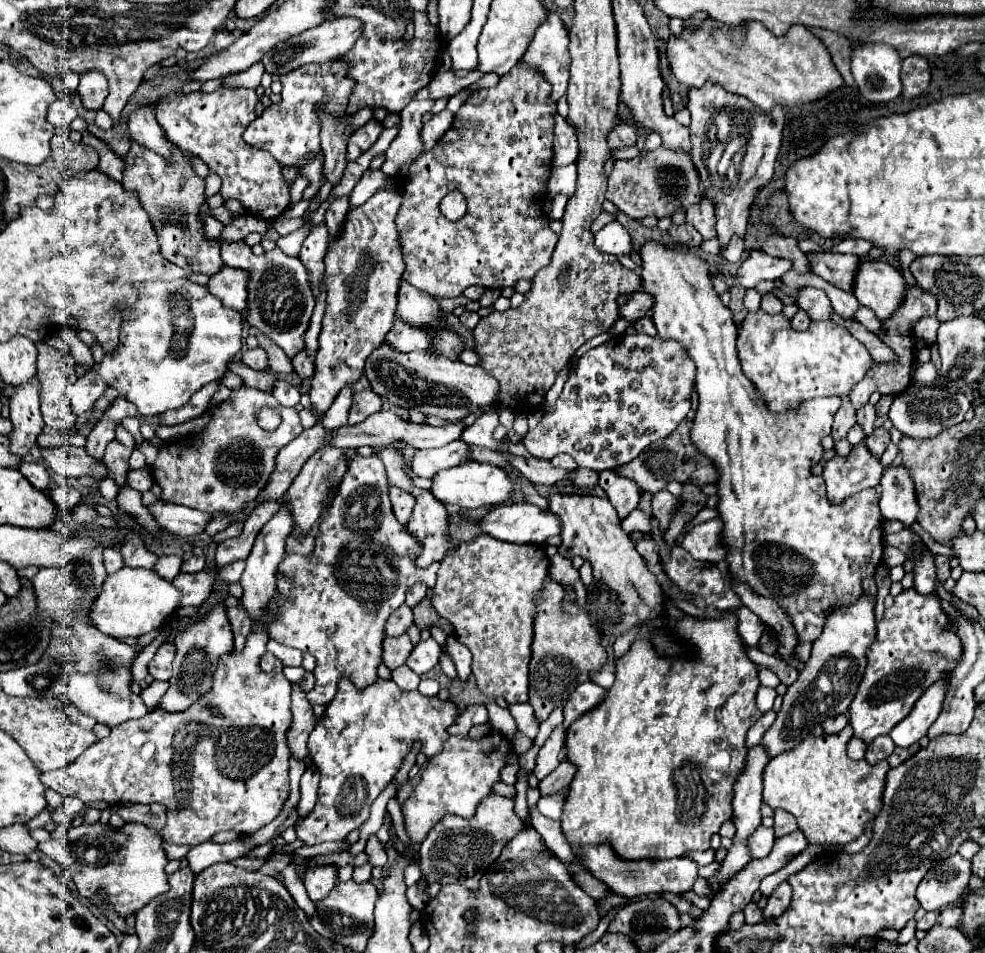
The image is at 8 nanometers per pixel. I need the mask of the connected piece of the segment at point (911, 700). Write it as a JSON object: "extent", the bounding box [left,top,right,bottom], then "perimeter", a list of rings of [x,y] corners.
{"extent":[850,587,962,745],"perimeter":[[[914,587],[904,589],[890,609],[886,609],[884,619],[876,625],[876,641],[868,649],[868,665],[864,671],[864,677],[860,681],[858,693],[854,701],[850,703],[850,725],[854,727],[854,735],[862,739],[866,745],[872,743],[878,735],[888,735],[896,723],[900,723],[916,705],[918,697],[942,677],[942,673],[952,673],[954,665],[962,659],[962,641],[956,633],[950,633],[948,629],[948,617],[940,609],[938,597],[926,597],[916,593]]]}

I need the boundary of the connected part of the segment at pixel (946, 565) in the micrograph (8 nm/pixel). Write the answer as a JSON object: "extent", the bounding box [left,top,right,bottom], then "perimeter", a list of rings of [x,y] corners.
{"extent":[936,557,950,581],"perimeter":[[[936,557],[936,573],[938,573],[938,581],[946,581],[950,577],[950,557]]]}

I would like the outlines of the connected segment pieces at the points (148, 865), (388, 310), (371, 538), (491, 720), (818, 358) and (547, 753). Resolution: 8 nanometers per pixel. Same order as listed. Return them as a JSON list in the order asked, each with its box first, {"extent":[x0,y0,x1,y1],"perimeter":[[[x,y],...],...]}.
[{"extent":[38,823,170,917],"perimeter":[[[94,823],[70,827],[66,839],[38,843],[38,849],[54,859],[72,877],[82,897],[90,899],[98,889],[104,889],[106,899],[112,903],[112,907],[122,917],[126,917],[130,913],[136,913],[156,895],[166,893],[170,887],[164,873],[168,859],[160,845],[162,839],[156,835],[156,831],[144,825],[126,823],[124,827],[116,829],[112,825]]]},{"extent":[310,183,404,413],"perimeter":[[[402,183],[400,187],[394,185],[390,189],[376,191],[364,205],[350,207],[346,215],[344,227],[340,237],[330,241],[326,255],[324,255],[324,285],[326,285],[326,311],[322,317],[322,331],[320,331],[320,347],[314,357],[314,377],[310,389],[310,401],[316,407],[316,413],[326,413],[328,407],[334,403],[336,395],[340,393],[342,385],[356,383],[364,371],[364,363],[368,355],[384,343],[386,333],[394,325],[394,311],[398,303],[398,289],[404,273],[404,259],[400,249],[400,237],[396,231],[396,215],[402,205]]]},{"extent":[268,455,438,705],"perimeter":[[[356,455],[350,463],[348,473],[344,475],[340,489],[330,505],[330,517],[322,521],[322,529],[318,529],[318,537],[314,543],[314,557],[284,557],[278,565],[286,577],[276,577],[278,593],[286,597],[278,609],[278,621],[270,625],[268,633],[270,639],[286,645],[296,647],[300,651],[308,651],[316,657],[316,687],[308,691],[310,705],[328,705],[338,689],[338,681],[342,677],[350,679],[356,689],[366,689],[378,681],[378,665],[382,657],[382,639],[384,639],[384,625],[388,617],[404,603],[408,587],[422,581],[428,589],[433,589],[438,572],[438,563],[430,565],[428,569],[418,569],[414,559],[420,553],[420,545],[408,535],[406,527],[398,523],[392,513],[392,505],[388,499],[388,479],[384,471],[384,463],[378,455],[360,457]]]},{"extent":[486,701,516,739],"perimeter":[[[494,701],[488,703],[486,709],[488,709],[488,725],[492,729],[500,729],[502,735],[506,735],[508,739],[512,739],[514,733],[516,733],[516,721],[512,719],[510,711],[504,709],[504,707],[498,707]]]},{"extent":[738,311,872,413],"perimeter":[[[764,311],[748,313],[748,317],[744,319],[738,331],[738,355],[742,361],[744,375],[756,385],[758,393],[766,399],[770,411],[774,413],[784,413],[796,407],[800,401],[812,399],[812,397],[850,395],[850,389],[866,375],[870,361],[872,361],[866,347],[858,339],[854,339],[844,327],[836,325],[834,321],[812,321],[806,331],[798,333],[790,329],[790,323],[782,313],[768,315]]]},{"extent":[534,725,566,781],"perimeter":[[[562,725],[554,727],[552,735],[546,739],[546,743],[542,745],[538,759],[536,759],[536,769],[534,775],[542,781],[544,777],[548,777],[560,763],[562,751],[564,751],[564,739],[566,739],[566,731]]]}]

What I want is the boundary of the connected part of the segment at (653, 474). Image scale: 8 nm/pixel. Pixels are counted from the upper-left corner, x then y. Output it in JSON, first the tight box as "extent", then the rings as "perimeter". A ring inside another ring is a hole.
{"extent":[616,419,720,493],"perimeter":[[[682,419],[678,423],[678,427],[674,429],[674,433],[670,433],[666,439],[656,441],[654,445],[648,445],[640,457],[636,457],[634,461],[630,461],[628,465],[618,467],[616,471],[624,477],[634,479],[642,491],[650,491],[650,493],[658,493],[660,489],[666,489],[666,485],[670,481],[678,481],[678,483],[686,483],[686,481],[694,481],[698,485],[706,485],[706,483],[716,483],[720,473],[714,467],[714,463],[700,453],[692,439],[690,439],[690,429],[692,429],[692,421],[690,419]]]}

